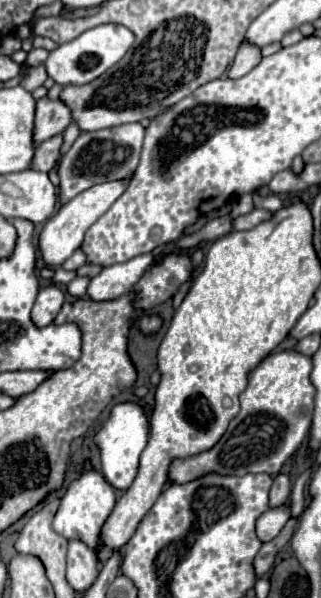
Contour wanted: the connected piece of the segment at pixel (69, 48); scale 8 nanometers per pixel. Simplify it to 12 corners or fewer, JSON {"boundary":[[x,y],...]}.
{"boundary":[[106,23],[50,51],[46,73],[84,85],[116,65],[134,33]]}

